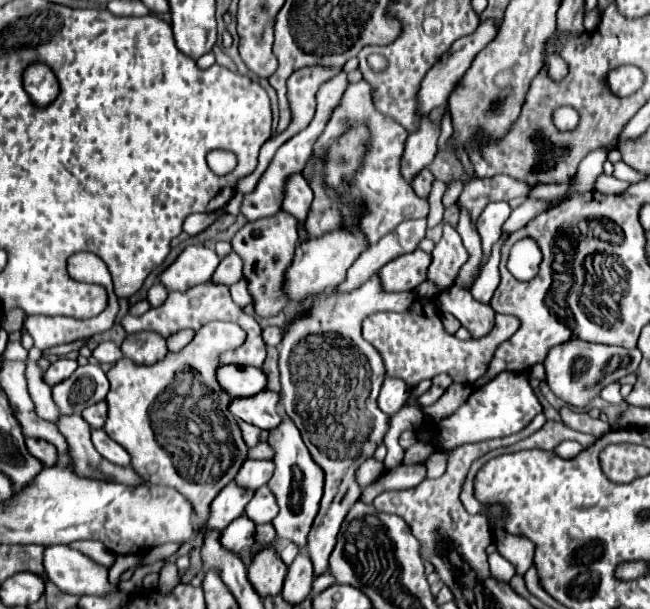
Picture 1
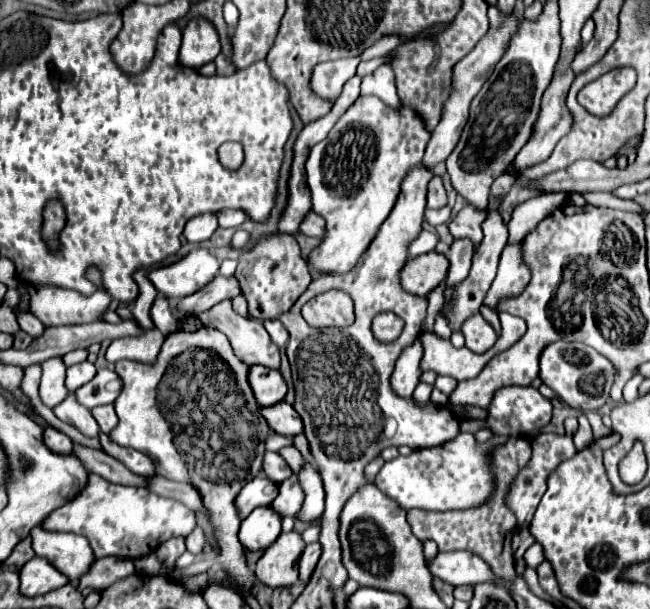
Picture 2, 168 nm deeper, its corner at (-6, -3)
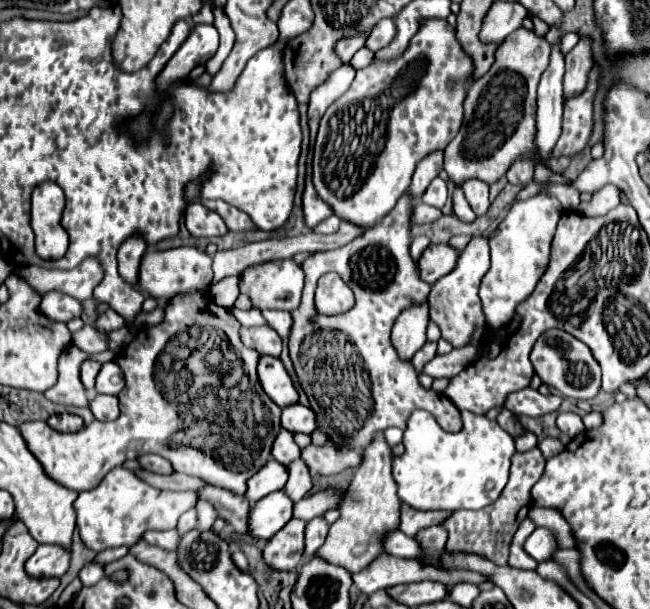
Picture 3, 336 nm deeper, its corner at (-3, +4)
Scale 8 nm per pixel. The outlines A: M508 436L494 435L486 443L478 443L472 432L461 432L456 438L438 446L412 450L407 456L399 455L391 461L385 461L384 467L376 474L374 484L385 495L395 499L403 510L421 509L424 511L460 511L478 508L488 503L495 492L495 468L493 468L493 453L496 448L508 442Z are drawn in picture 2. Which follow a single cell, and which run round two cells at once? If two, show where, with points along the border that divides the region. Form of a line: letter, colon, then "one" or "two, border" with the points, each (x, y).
A: one

